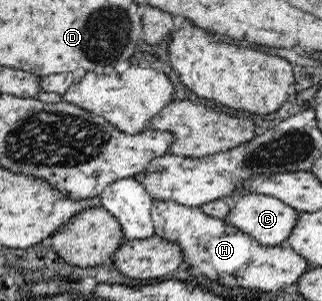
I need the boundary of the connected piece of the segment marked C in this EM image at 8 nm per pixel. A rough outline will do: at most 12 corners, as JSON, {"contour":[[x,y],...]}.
{"contour":[[246,194],[224,219],[264,247],[285,246],[298,210]]}

